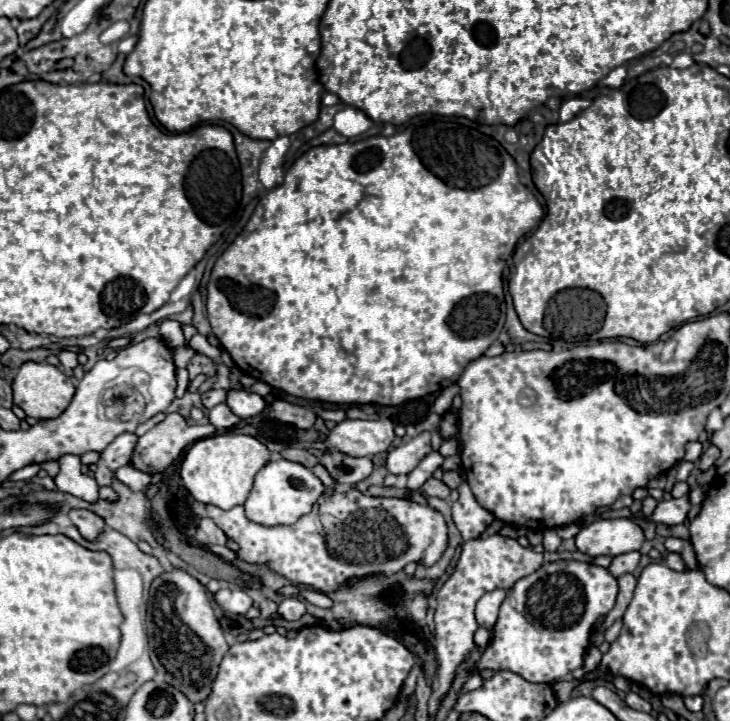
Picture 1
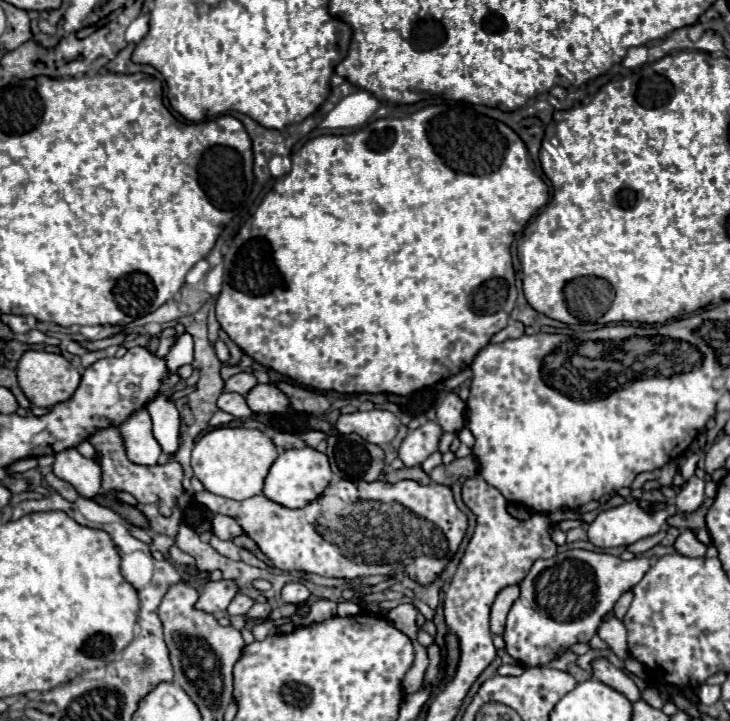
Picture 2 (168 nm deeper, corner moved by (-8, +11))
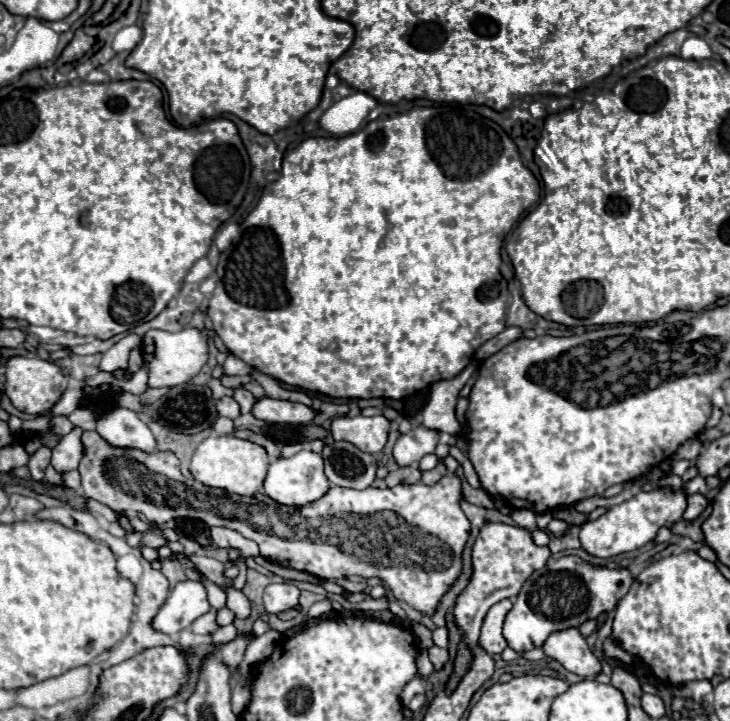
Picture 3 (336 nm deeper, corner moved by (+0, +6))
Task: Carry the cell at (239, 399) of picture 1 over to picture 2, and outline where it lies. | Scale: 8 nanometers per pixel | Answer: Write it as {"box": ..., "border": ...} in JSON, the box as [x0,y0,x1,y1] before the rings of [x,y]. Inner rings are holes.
{"box":[244,384,290,414],"border":[[[256,384],[248,396],[244,396],[250,410],[256,414],[272,414],[272,412],[284,412],[290,408],[288,398],[274,386],[274,384]]]}

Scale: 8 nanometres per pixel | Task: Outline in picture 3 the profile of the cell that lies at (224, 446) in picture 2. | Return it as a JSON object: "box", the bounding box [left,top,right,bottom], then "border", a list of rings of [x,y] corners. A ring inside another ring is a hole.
{"box":[190,435,268,497],"border":[[[212,435],[212,437],[204,439],[198,445],[198,449],[192,457],[192,463],[190,463],[190,473],[200,483],[204,483],[208,487],[226,489],[228,493],[248,495],[248,497],[252,497],[254,493],[258,493],[262,489],[266,471],[268,471],[266,451],[256,443],[238,439],[234,435],[218,435],[218,437]]]}

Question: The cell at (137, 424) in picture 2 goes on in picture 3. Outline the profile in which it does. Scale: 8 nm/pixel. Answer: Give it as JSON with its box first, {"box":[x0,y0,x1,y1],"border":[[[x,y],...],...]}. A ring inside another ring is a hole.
{"box":[96,407,156,453],"border":[[[116,407],[114,411],[106,411],[100,419],[98,419],[98,425],[96,425],[96,431],[114,447],[132,447],[132,449],[140,449],[140,451],[146,451],[146,453],[152,453],[156,451],[156,439],[152,435],[152,431],[148,429],[148,425],[130,409],[124,409],[124,407]]]}

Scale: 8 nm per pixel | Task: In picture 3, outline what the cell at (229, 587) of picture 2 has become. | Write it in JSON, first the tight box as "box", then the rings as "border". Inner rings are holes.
{"box":[152,581,210,635],"border":[[[182,581],[170,591],[168,599],[152,619],[152,627],[160,633],[174,635],[190,627],[206,611],[210,611],[210,603],[204,585],[200,581]]]}

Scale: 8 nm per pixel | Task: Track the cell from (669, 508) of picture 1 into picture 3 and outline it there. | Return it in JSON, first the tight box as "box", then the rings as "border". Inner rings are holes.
{"box":[684,493,708,519],"border":[[[694,493],[688,497],[688,507],[684,511],[684,519],[696,519],[708,507],[708,499],[704,493]]]}

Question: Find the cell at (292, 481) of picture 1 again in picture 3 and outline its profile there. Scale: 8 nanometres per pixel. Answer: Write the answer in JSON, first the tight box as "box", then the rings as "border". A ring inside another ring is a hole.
{"box":[264,449,330,507],"border":[[[302,449],[294,457],[276,459],[270,465],[266,481],[264,481],[264,493],[268,497],[272,497],[274,501],[278,501],[282,505],[296,505],[296,507],[302,507],[302,505],[308,505],[308,503],[320,499],[328,489],[330,489],[330,481],[324,477],[322,457],[318,453],[306,451],[306,449]]]}

